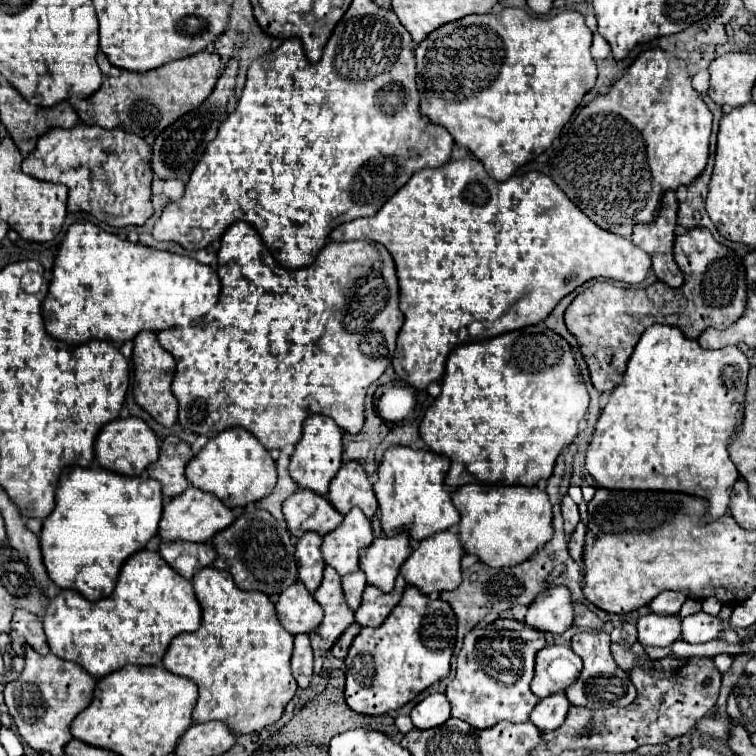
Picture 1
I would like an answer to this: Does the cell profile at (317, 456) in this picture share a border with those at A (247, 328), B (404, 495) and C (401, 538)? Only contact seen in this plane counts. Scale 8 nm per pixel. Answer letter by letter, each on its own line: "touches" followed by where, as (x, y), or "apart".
A: touches (319, 413)
B: apart
C: apart

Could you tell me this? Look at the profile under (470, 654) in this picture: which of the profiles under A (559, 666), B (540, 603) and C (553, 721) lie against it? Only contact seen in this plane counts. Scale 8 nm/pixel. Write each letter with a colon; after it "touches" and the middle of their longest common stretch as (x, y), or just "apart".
A: touches (533, 673)
B: touches (533, 626)
C: touches (532, 709)

